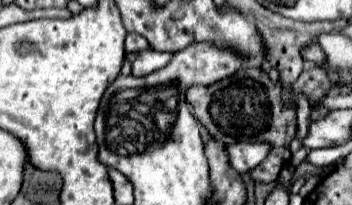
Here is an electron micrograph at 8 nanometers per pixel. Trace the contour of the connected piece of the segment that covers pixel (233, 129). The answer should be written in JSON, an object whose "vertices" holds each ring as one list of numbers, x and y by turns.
{"vertices":[[258,66,242,68,236,74,214,82,210,86,190,86,186,90,186,102,192,106,198,122,208,130,208,134,220,142,234,144,240,140,264,140,272,144,272,152,264,164,254,168,250,176,256,182,274,182,282,170,282,166,290,160,290,142,298,130,296,118,296,102,294,108,286,106,282,96,282,84,272,82,268,72]]}

